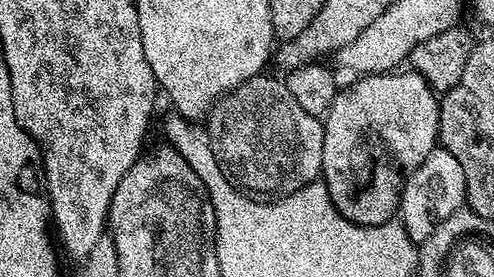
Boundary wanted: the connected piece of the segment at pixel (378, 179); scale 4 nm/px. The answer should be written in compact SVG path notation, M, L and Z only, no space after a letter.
M404 68L399 72L386 74L365 74L352 81L356 82L350 83L345 90L343 87L337 93L335 100L330 104L327 114L323 115L324 139L322 140L322 168L320 172L322 180L328 189L330 200L334 200L338 212L342 216L346 216L346 220L350 220L359 226L377 226L383 222L391 222L397 217L400 208L400 197L403 194L403 188L407 184L409 176L423 164L426 158L430 156L432 150L435 150L438 146L440 137L440 98L437 91L432 89L431 84L421 74L416 73L411 68Z

